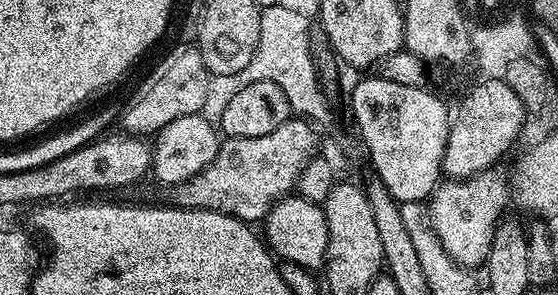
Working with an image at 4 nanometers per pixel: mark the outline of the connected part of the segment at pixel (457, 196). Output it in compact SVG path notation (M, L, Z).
M489 170L479 172L469 180L445 179L432 193L426 204L429 222L453 262L472 270L475 264L483 265L487 261L496 225L502 219L500 207L504 204L507 192L503 178L496 170Z

